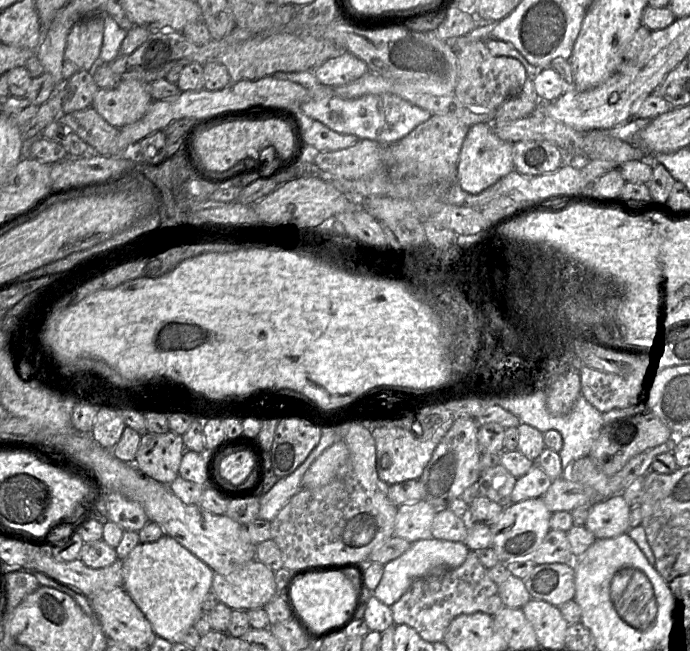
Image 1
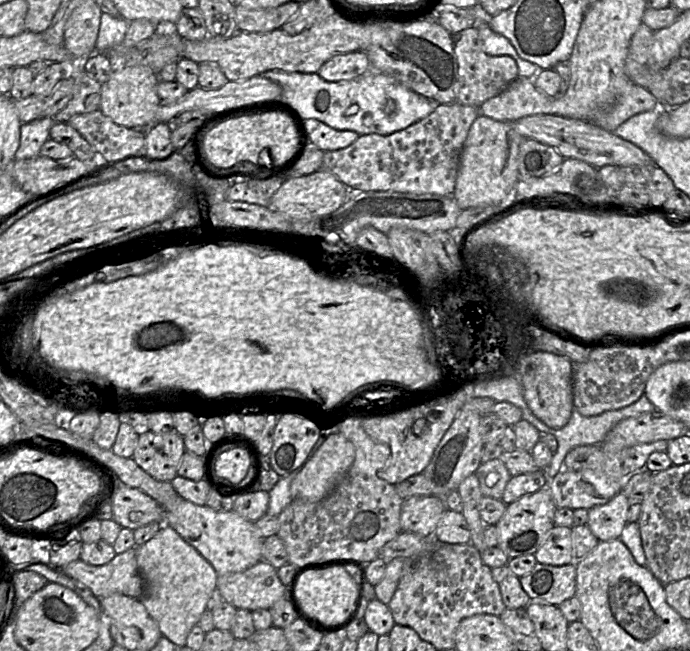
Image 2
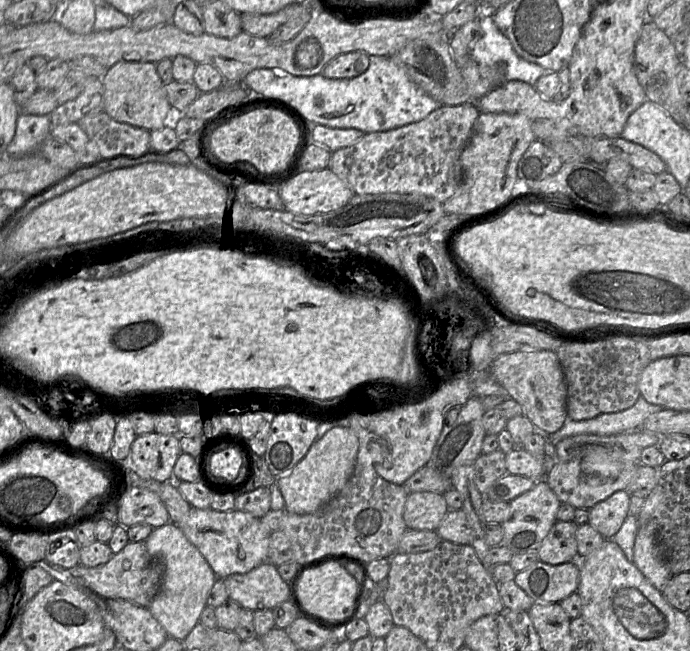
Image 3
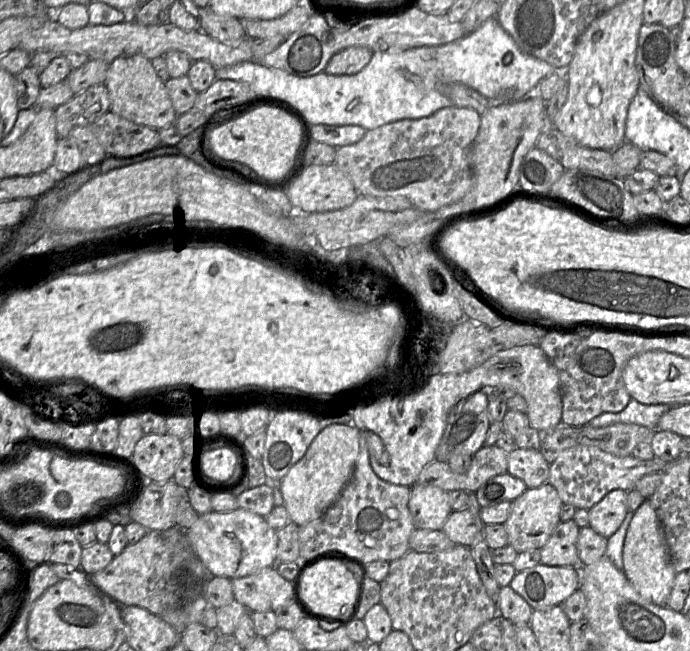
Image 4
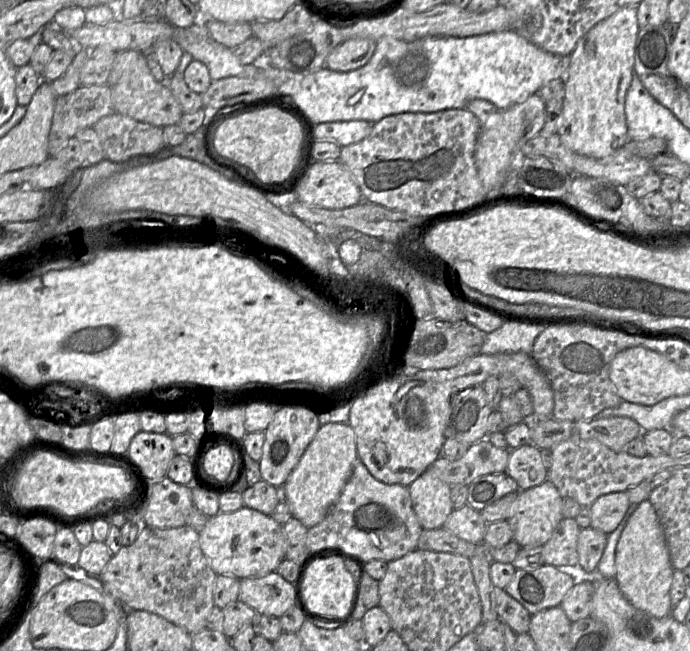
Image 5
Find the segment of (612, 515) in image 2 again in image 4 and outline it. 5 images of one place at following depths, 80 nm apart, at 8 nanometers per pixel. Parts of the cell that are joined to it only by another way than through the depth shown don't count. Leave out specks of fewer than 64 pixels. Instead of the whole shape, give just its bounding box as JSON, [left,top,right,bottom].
[588,490,629,539]

